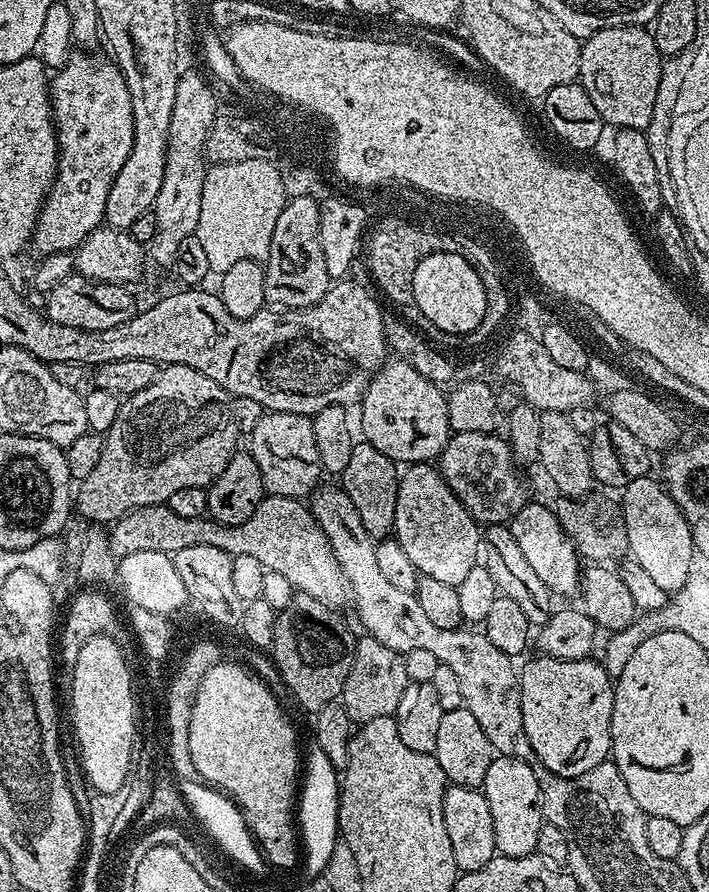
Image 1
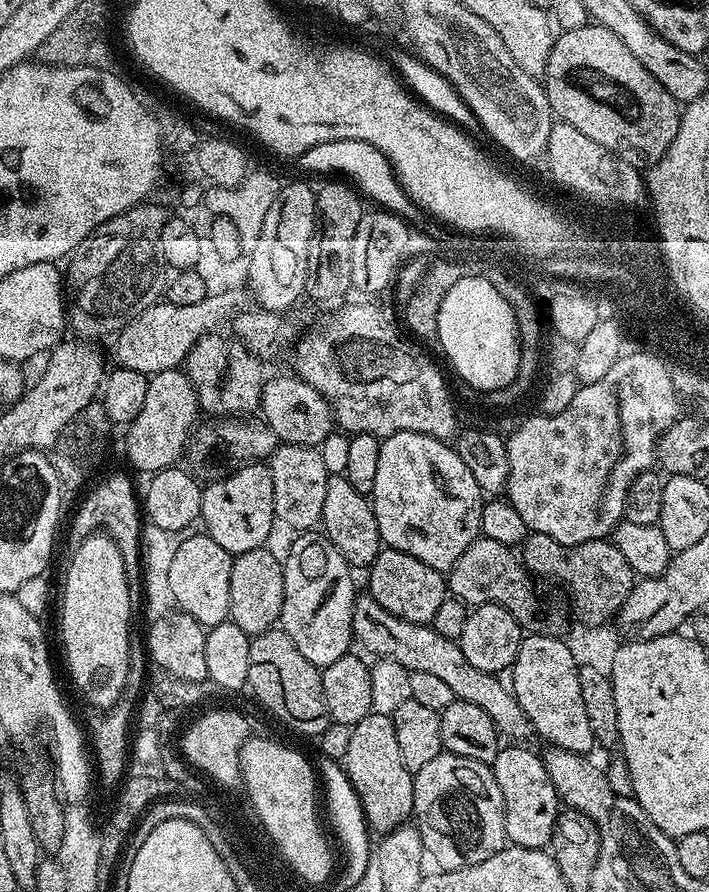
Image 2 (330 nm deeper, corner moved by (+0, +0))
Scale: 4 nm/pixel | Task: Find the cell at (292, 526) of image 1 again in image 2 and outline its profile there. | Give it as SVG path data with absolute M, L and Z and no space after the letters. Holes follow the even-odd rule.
M367 594L357 595L352 609L352 635L357 645L361 644L368 652L373 652L373 657L381 660L393 660L398 662L409 672L422 670L426 674L434 674L437 678L442 678L442 682L450 685L450 690L458 700L474 702L474 706L482 706L486 714L494 722L497 732L501 737L510 739L512 742L524 742L529 735L533 735L534 729L522 706L518 706L515 694L511 687L504 684L499 675L491 672L478 670L478 666L470 666L466 662L466 654L462 654L459 643L454 640L442 638L435 628L427 624L415 624L406 622L390 610L382 610L378 602L372 596Z

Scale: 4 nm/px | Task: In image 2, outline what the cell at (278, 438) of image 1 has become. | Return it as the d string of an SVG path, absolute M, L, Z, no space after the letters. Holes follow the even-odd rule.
M281 443L267 461L274 482L275 519L288 528L312 528L322 521L322 506L326 506L328 471L319 451L307 444Z

